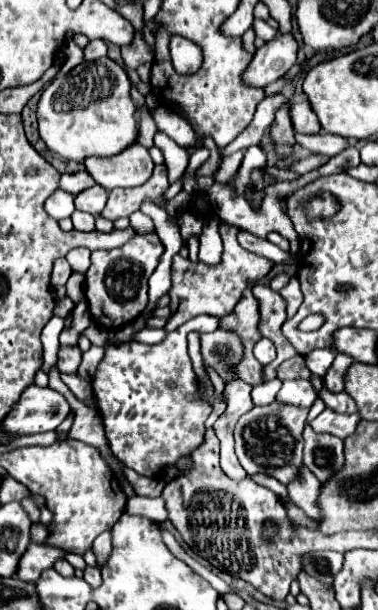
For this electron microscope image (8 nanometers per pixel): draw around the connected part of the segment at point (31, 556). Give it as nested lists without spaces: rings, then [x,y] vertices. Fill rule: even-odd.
[[[30,542],[28,550],[20,558],[16,576],[24,582],[36,582],[38,576],[42,574],[42,570],[52,568],[58,558],[64,558],[64,554],[66,552],[60,550],[60,548],[54,548],[54,546],[48,546],[48,544],[36,546],[34,542]]]

